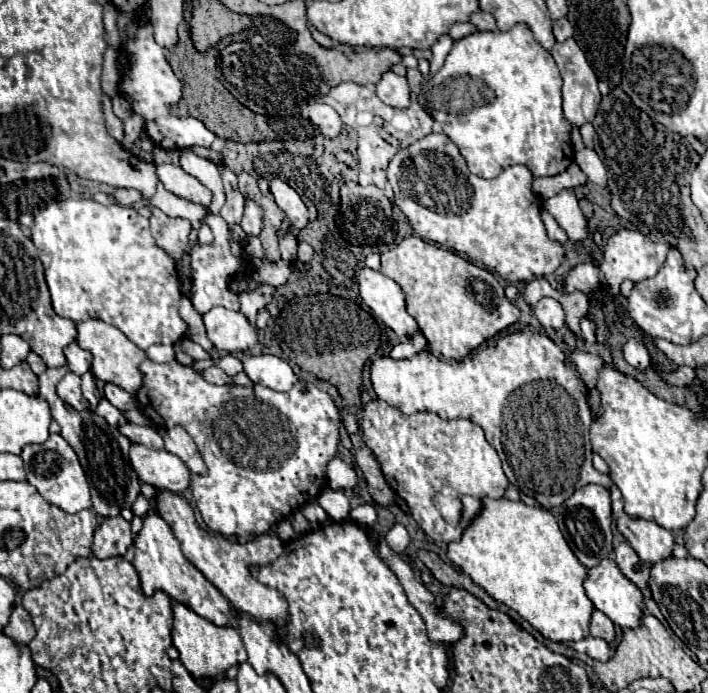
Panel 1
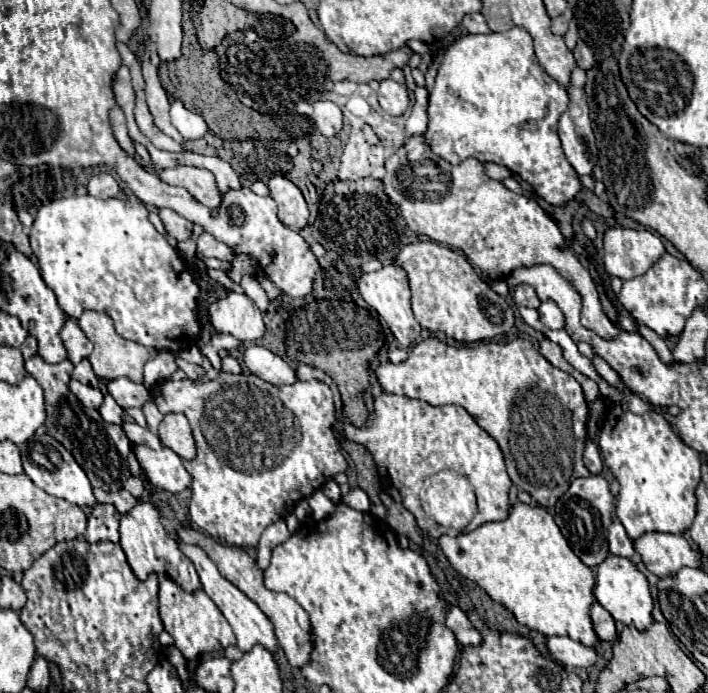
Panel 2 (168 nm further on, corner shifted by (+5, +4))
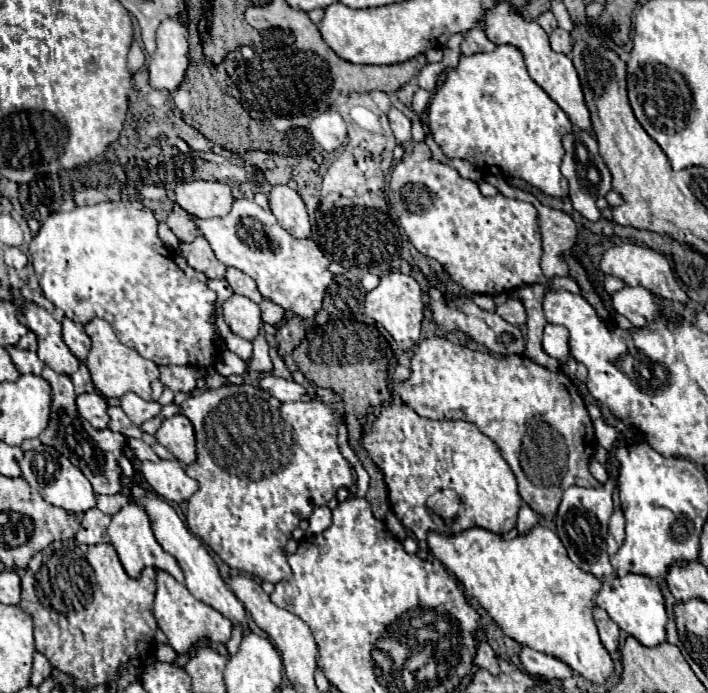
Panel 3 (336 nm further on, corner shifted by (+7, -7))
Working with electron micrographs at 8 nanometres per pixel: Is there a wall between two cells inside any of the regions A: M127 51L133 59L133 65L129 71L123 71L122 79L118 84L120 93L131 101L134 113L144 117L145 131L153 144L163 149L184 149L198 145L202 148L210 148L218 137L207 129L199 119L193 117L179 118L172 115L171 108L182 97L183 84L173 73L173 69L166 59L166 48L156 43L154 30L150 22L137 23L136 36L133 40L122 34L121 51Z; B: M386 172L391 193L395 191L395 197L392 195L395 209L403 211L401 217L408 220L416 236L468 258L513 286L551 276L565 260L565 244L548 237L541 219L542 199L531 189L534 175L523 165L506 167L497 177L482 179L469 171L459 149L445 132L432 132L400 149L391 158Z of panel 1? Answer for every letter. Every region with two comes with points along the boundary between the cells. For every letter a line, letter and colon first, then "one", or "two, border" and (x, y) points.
A: one
B: one

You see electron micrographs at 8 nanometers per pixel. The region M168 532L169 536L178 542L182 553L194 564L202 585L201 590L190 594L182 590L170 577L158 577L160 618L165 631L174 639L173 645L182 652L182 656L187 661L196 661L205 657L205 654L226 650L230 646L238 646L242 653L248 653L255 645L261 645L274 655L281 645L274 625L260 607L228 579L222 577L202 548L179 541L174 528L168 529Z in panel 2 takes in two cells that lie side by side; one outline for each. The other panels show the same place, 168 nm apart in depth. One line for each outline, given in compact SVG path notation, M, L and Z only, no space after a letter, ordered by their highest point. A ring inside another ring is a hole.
M174 528L168 529L168 532L169 536L178 542L178 548L181 549L182 553L194 564L202 585L201 590L204 590L204 593L214 601L216 607L220 609L220 612L222 612L222 615L226 617L226 621L232 627L232 632L236 636L238 649L242 653L248 653L255 645L261 645L261 647L269 650L270 654L274 655L281 648L281 645L278 642L278 637L276 637L274 625L272 625L270 619L266 617L266 614L263 613L260 607L254 601L251 601L247 595L244 595L238 587L232 585L228 579L222 577L216 565L214 565L213 561L202 548L179 541Z
M159 576L159 614L165 631L174 639L177 647L187 661L202 659L205 654L226 650L227 647L237 646L236 636L226 617L216 607L214 601L204 593L186 593L168 576Z

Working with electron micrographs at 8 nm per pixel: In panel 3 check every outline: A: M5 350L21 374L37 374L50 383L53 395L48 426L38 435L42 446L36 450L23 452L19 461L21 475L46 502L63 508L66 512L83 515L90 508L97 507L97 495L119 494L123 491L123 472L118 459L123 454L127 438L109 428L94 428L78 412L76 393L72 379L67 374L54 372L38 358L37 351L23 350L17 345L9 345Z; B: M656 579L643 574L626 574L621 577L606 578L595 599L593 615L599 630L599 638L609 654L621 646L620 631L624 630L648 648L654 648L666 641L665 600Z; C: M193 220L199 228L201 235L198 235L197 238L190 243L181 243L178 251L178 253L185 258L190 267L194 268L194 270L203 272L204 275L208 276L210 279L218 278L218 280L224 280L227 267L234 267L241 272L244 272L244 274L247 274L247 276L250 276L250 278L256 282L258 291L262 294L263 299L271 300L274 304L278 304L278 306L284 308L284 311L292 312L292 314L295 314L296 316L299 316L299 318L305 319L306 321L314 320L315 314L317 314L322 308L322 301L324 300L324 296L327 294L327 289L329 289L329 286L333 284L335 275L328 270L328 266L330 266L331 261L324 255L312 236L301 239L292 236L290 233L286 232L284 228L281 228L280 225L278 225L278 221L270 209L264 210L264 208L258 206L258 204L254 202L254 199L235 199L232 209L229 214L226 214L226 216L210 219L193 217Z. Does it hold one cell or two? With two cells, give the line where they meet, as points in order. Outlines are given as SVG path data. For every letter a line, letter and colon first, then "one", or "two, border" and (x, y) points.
A: two, border (42, 445), (51, 445), (64, 455), (87, 478), (96, 495)
B: two, border (595, 605), (599, 605), (621, 629)
C: two, border (201, 234), (208, 242), (213, 253), (227, 266)

